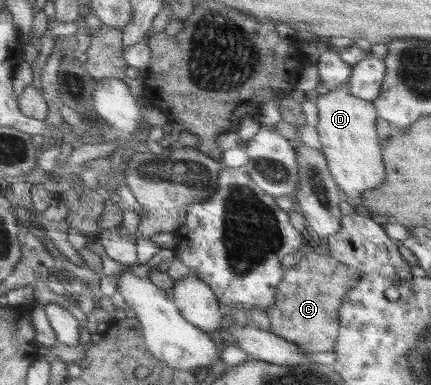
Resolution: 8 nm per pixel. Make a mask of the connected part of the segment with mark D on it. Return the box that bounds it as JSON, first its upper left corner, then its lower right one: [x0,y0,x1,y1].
[315,83,386,206]

